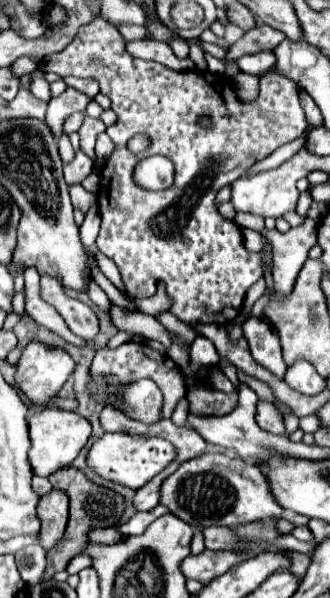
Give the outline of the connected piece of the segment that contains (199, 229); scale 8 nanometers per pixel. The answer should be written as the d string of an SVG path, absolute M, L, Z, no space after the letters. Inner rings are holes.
M101 17L81 27L71 45L55 55L49 55L47 63L41 63L41 69L59 73L61 77L95 77L101 85L101 93L105 93L113 101L117 123L113 127L107 127L107 135L113 139L117 149L101 171L97 193L101 231L97 237L97 247L119 267L127 293L133 297L153 297L157 293L157 281L165 281L165 289L171 299L169 311L191 329L197 329L199 325L225 325L235 321L241 311L245 293L261 279L261 259L259 253L249 253L243 247L243 235L237 225L219 215L219 211L215 209L215 195L223 185L239 179L255 161L271 155L281 145L303 135L307 119L299 103L299 85L269 71L261 77L261 91L257 101L243 103L235 95L233 81L225 75L221 77L197 69L177 73L155 61L131 57L129 53L125 53L125 39L121 37L121 33ZM207 113L213 119L213 127L209 131L201 129L195 121L197 115ZM137 133L147 133L153 139L151 147L141 155L133 155L125 149L127 139ZM151 155L165 155L173 161L173 187L167 187L165 191L145 191L143 187L137 187L137 183L133 183L133 167L141 161L141 157Z

